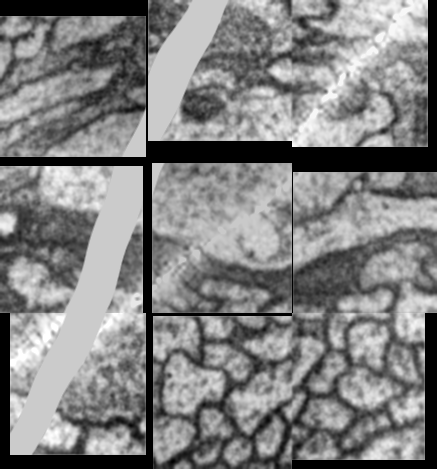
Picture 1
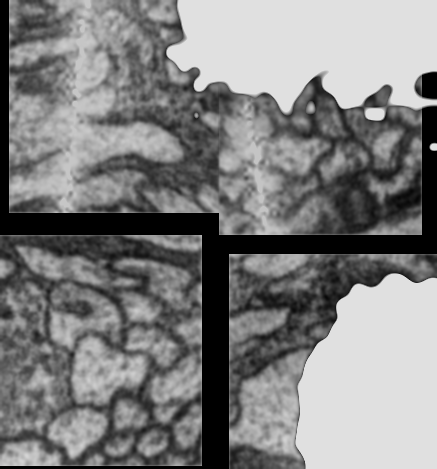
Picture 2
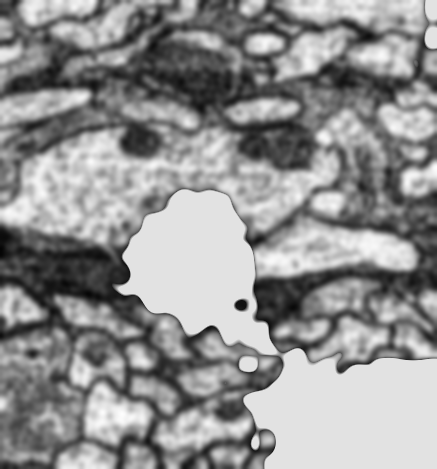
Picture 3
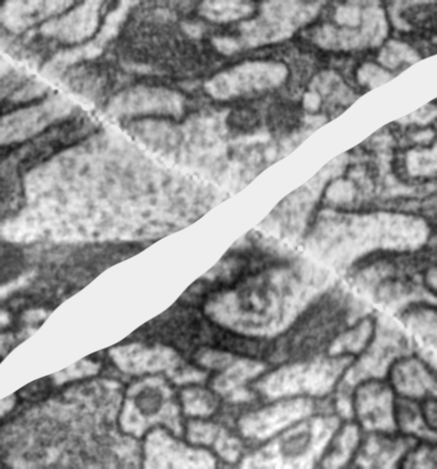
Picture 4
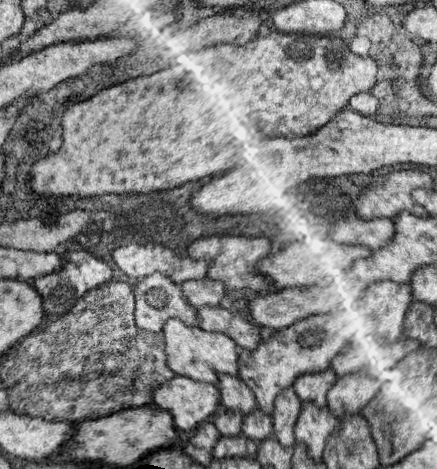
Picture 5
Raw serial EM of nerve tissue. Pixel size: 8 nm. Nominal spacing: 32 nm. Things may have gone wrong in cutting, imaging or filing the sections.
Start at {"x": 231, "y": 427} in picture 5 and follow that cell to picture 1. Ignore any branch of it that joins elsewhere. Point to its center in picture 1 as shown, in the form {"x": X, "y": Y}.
{"x": 207, "y": 455}

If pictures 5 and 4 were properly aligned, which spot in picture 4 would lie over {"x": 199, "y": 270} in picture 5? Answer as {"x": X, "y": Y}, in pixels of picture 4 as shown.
{"x": 203, "y": 379}

